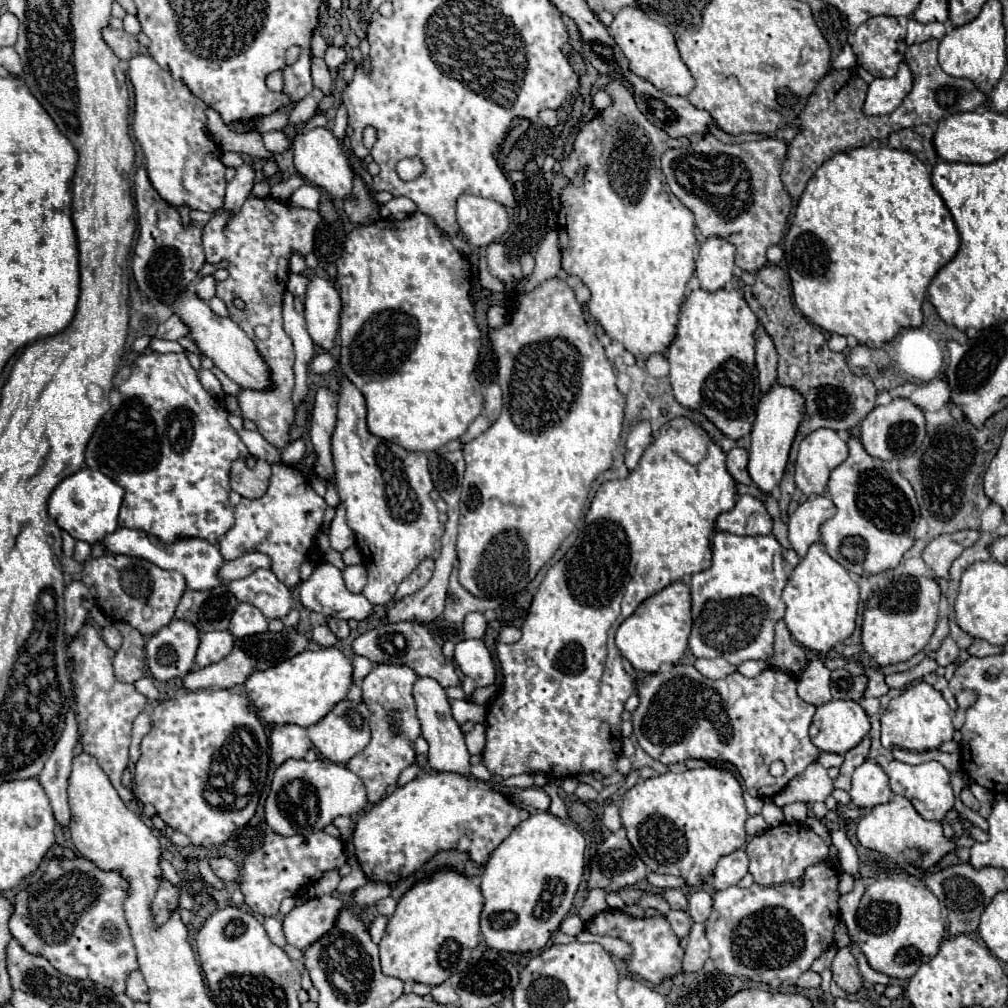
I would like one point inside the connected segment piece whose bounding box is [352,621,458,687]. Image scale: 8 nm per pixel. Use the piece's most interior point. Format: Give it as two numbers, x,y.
406,643

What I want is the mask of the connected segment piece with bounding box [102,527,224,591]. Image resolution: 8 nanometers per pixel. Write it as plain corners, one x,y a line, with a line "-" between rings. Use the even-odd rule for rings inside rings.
116,529
114,533
106,535
102,539
102,545
106,547
108,553
120,553
120,555
132,555
132,557
142,557
162,569
170,569
170,571
178,571
186,577
186,585
188,589
194,591
206,591
206,589
214,589
218,585
222,585
222,579
218,577
218,569
222,567
224,559
218,551
216,545
210,545
208,541
202,539
190,539
190,541
174,541
174,545
162,545
162,541
158,541
158,537
150,537
146,533
138,533
134,529

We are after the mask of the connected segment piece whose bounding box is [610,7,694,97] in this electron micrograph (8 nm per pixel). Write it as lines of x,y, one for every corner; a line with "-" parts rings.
626,7
614,17
614,21
610,25
610,35
614,37
616,45
626,55
632,73
650,81
656,89
660,89
666,95
688,97
688,93
694,87
694,77
690,75
688,67
680,59
674,35
666,25
662,25
654,19
648,19
640,9

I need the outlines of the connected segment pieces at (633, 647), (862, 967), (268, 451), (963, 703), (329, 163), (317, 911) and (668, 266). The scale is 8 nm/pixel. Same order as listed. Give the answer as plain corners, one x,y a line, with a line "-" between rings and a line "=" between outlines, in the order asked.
674,581
662,591
650,595
640,607
618,627
616,645
636,671
656,673
664,663
678,663
688,647
692,628
690,589
682,581
=
850,944
850,949
852,954
858,962
859,971
862,974
863,978
874,984
883,984
888,986
890,978
880,972
873,970
865,958
865,956
859,951
857,944
=
230,415
228,421
230,421
230,425
232,425
234,429
238,429
238,435
240,435
240,439
244,441
244,445
248,447
248,451
250,451
252,457
262,459
262,461
266,461
266,463
270,463
270,465
282,463
280,451
274,449
258,431
246,431
244,425
242,425
242,417
=
964,690
957,696
957,703
959,704
958,709
960,711
964,711
964,721
965,721
965,713
966,709
974,704
976,701
976,694
973,691
970,690
=
314,129
308,131
304,135
296,135
294,137
294,167
296,171
314,187
320,187
324,191
328,191
334,199
352,199
352,179
354,179
354,171
346,159
344,147
338,139
334,139
332,131
328,129
=
324,895
324,897
314,897
308,899
302,905
296,905
284,919
284,935
286,941
300,951
308,949
322,933
328,933
338,917
338,913
346,905
334,897
334,895
=
610,79
602,89
612,97
612,105
602,113
602,117
606,117
606,127
600,143
600,159
596,163
588,163
586,159
576,159
576,155
572,159
572,155
568,155
560,161
562,173
568,179
574,179
574,175
584,169
582,183
570,183
560,191
562,269
568,275
578,275
586,283
590,289
588,313
604,327
610,339
620,341
638,361
646,361
652,353
664,353
666,345
674,339
678,309
682,307
686,283
694,273
694,215
676,195
670,193
660,169
660,157
666,149
688,147
690,141
666,137
666,133
646,121
636,107
630,87
626,87
622,79

